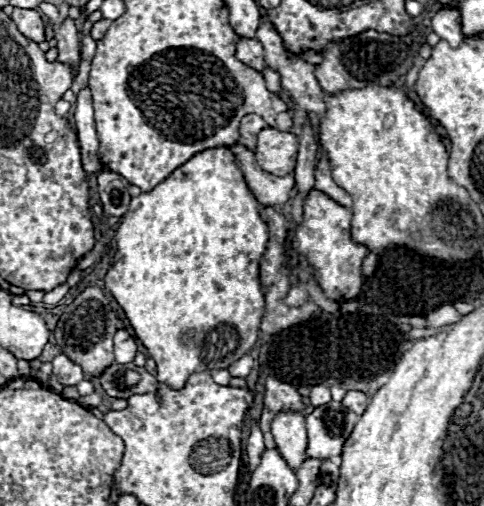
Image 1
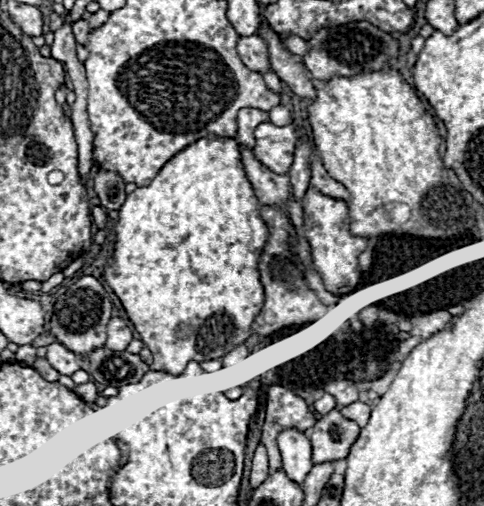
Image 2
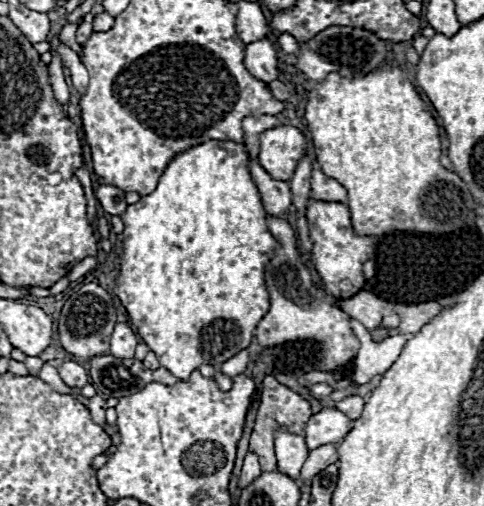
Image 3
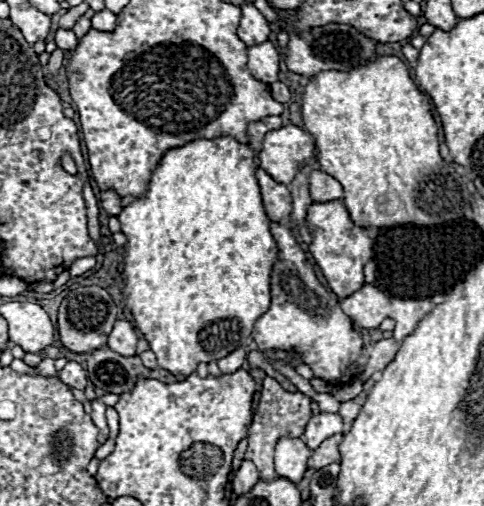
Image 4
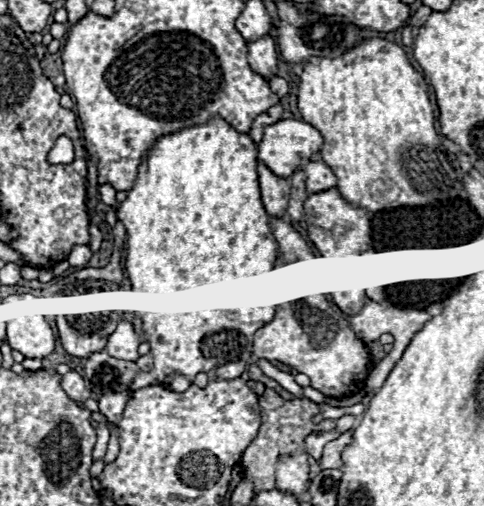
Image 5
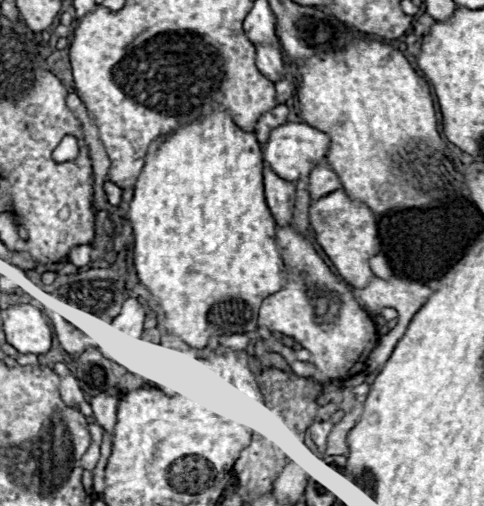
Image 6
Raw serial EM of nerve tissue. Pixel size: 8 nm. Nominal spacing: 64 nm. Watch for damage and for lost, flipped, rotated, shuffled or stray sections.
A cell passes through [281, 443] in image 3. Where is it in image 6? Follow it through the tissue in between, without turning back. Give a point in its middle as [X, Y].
[290, 486]

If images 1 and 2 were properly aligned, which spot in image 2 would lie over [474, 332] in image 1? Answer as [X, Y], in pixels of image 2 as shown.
[477, 337]

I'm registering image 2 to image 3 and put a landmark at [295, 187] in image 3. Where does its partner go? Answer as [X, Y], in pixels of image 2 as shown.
[292, 182]

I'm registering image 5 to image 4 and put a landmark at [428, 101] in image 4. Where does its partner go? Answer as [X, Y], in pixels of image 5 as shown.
[426, 87]

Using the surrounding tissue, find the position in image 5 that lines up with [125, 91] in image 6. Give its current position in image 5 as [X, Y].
[116, 93]

